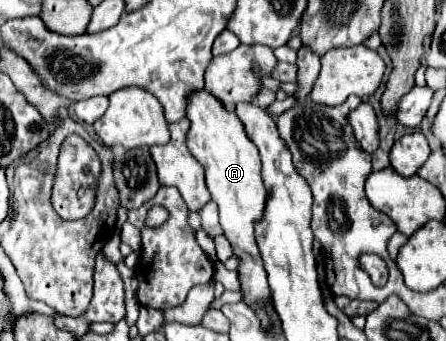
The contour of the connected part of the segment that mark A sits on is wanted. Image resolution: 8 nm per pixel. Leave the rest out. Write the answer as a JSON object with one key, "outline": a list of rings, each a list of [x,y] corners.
{"outline":[[[206,89],[190,97],[190,109],[186,109],[186,117],[190,119],[190,129],[186,133],[188,149],[206,169],[208,191],[220,207],[220,225],[224,229],[226,239],[232,243],[234,255],[242,259],[238,273],[244,291],[244,301],[248,305],[254,305],[256,301],[266,299],[270,295],[266,271],[262,267],[262,259],[254,239],[254,223],[262,219],[266,203],[266,189],[260,177],[258,149],[246,137],[244,125],[238,115],[222,109],[222,103],[212,93],[206,93]]]}

